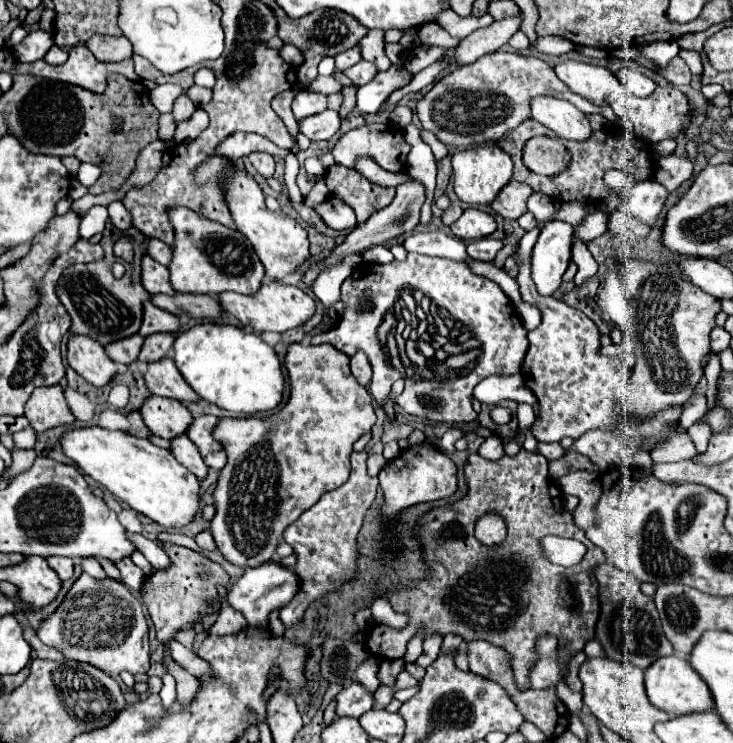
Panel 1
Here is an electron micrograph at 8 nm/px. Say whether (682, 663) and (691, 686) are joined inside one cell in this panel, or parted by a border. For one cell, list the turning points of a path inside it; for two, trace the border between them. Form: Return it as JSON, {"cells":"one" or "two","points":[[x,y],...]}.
{"cells":"one","points":[[684,675]]}

